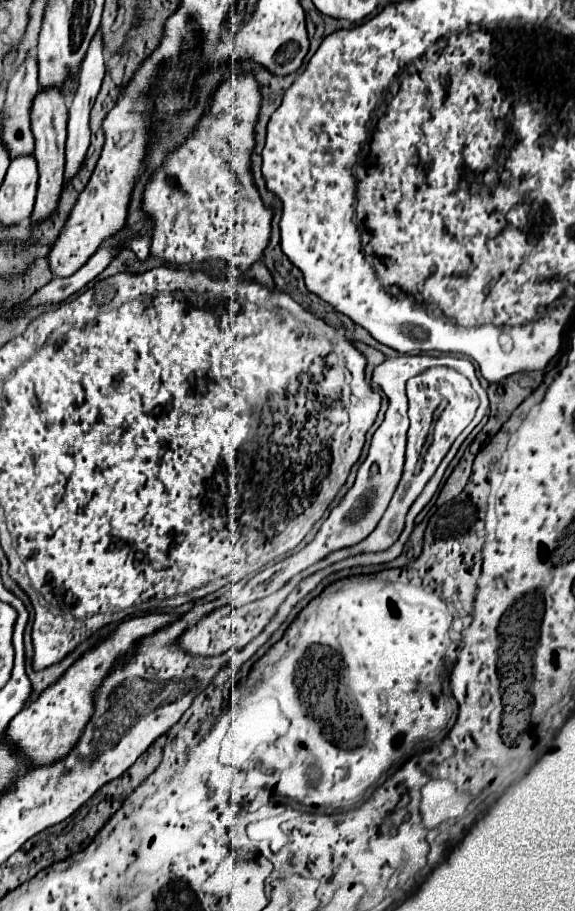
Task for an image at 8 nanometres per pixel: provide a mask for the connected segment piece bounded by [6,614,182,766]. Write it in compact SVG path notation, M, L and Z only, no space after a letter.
M150 614L122 622L108 640L88 650L58 682L48 686L36 702L12 718L10 726L6 728L6 742L14 742L18 750L26 750L26 754L30 754L30 762L34 760L38 766L46 766L46 762L58 762L58 758L70 752L70 746L78 742L82 736L82 726L86 726L90 714L94 714L94 686L98 686L98 682L102 682L102 678L106 678L106 674L110 674L110 670L114 670L114 666L118 666L140 640L180 618L182 616L178 614Z

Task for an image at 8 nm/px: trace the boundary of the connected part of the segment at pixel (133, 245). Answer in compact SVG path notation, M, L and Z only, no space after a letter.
M142 234L140 238L130 238L130 242L126 242L126 246L130 246L130 250L134 250L134 254L140 260L146 260L148 250L150 250L150 234Z

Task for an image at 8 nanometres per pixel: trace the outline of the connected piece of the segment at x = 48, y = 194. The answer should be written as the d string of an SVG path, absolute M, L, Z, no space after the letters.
M42 90L32 104L32 132L36 138L34 158L38 164L38 192L34 212L30 216L30 224L36 226L42 220L50 218L58 208L58 194L62 192L62 178L64 178L64 142L66 142L66 120L68 108L66 98L60 96L58 90Z

